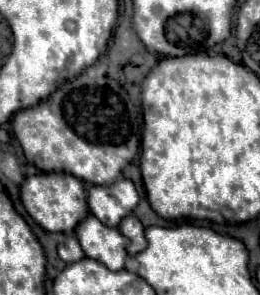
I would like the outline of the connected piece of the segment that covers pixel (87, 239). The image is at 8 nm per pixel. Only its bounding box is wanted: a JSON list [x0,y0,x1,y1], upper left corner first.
[77,217,127,271]

